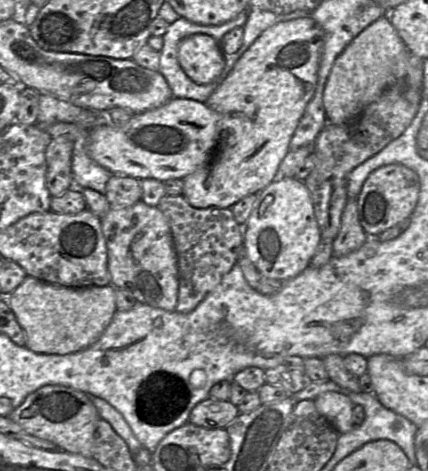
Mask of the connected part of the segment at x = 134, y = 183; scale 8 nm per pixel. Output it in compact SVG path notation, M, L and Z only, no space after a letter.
M112 175L105 196L111 208L129 207L142 199L141 180L127 175Z

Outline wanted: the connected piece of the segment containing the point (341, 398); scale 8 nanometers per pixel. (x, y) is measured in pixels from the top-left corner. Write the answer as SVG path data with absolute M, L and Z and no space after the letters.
M324 392L314 399L316 409L325 416L339 434L350 432L354 427L352 400L339 392Z

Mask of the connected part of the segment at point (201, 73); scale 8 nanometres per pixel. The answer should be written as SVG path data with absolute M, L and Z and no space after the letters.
M206 34L184 38L179 44L178 59L186 75L200 85L218 80L226 64L219 42Z

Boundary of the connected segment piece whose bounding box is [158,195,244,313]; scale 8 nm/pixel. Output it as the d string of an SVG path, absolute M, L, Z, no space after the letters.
M183 195L164 196L158 204L159 210L166 218L173 237L174 248L178 259L179 292L176 312L192 312L205 297L221 282L243 253L244 227L234 218L231 208L195 208Z

